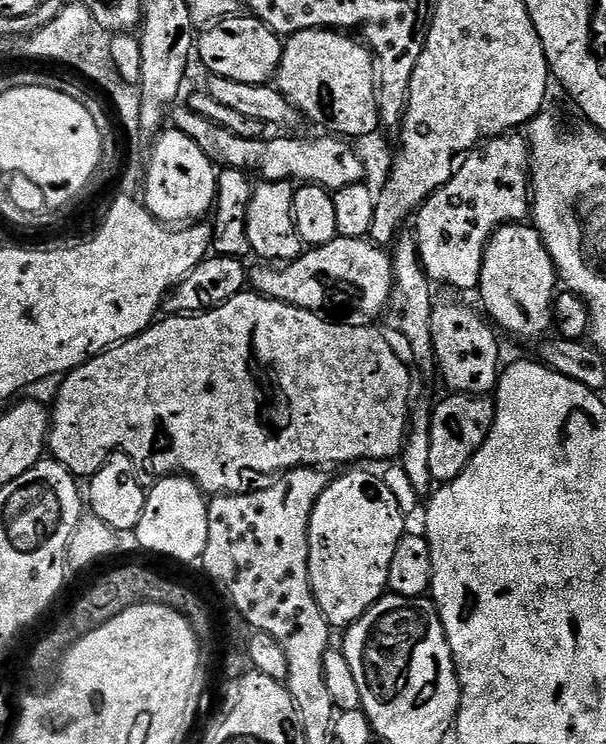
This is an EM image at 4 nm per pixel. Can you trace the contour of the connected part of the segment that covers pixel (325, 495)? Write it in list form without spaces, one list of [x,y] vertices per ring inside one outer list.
[[[348,470],[345,476],[340,476],[337,480],[333,479],[328,487],[318,498],[318,502],[312,511],[310,518],[310,526],[308,527],[308,573],[310,574],[310,582],[312,583],[312,593],[318,602],[318,606],[322,610],[322,614],[328,620],[329,625],[333,629],[347,630],[355,620],[361,620],[373,606],[380,601],[381,596],[385,595],[388,586],[388,575],[390,574],[390,558],[394,558],[394,550],[398,546],[398,542],[406,535],[406,516],[399,509],[398,501],[394,498],[393,491],[386,486],[383,475],[372,472],[352,472],[356,470]]]

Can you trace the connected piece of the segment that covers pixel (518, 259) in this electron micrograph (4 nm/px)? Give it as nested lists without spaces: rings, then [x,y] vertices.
[[[524,222],[504,224],[495,232],[484,251],[478,295],[484,299],[483,311],[487,319],[497,329],[505,328],[520,340],[540,341],[549,335],[548,331],[553,331],[558,277],[554,262],[535,227]]]

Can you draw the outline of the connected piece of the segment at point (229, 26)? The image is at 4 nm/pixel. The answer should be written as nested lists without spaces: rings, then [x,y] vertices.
[[[228,16],[225,20],[217,20],[215,24],[205,27],[201,32],[204,33],[198,36],[198,57],[208,74],[234,78],[234,82],[247,84],[268,84],[275,77],[284,53],[284,44],[274,30],[267,28],[255,16]]]

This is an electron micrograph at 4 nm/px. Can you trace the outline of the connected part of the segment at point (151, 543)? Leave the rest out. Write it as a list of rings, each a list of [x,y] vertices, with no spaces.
[[[165,476],[146,492],[146,506],[138,522],[134,539],[148,552],[169,556],[172,560],[196,560],[203,557],[208,537],[208,500],[200,487],[187,476]]]

